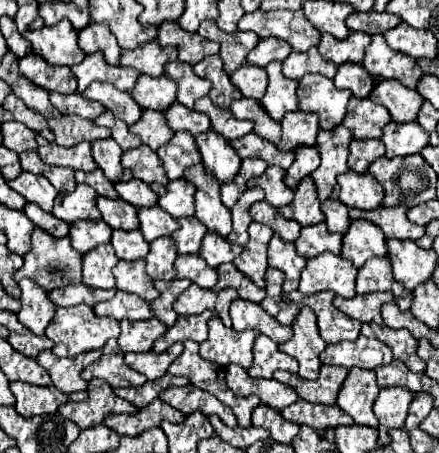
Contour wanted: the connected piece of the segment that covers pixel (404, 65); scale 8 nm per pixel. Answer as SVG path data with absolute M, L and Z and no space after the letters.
M375 34L371 44L365 50L363 68L375 78L375 80L389 80L395 78L403 82L407 88L415 88L419 78L423 76L423 70L417 66L413 58L407 54L395 52L387 46L385 38L381 34Z

